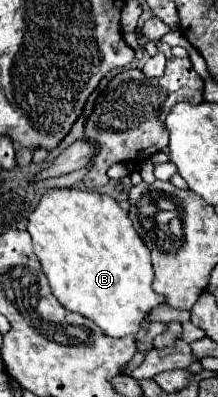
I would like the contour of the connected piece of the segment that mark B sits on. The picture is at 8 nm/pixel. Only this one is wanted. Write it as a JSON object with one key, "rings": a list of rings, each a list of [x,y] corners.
{"rings":[[[52,188],[38,200],[38,206],[30,212],[28,232],[34,242],[34,254],[38,256],[42,270],[48,276],[54,296],[68,310],[80,312],[82,316],[94,320],[104,334],[122,338],[130,332],[138,332],[148,310],[164,302],[164,296],[152,290],[154,272],[150,264],[150,250],[136,234],[128,214],[112,196],[94,190]]]}

